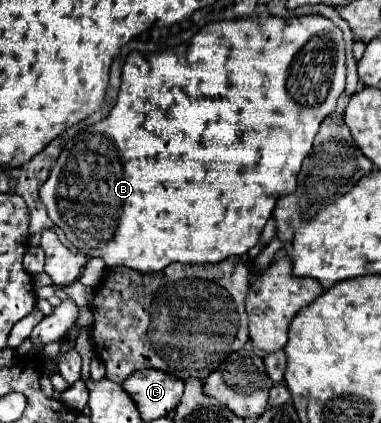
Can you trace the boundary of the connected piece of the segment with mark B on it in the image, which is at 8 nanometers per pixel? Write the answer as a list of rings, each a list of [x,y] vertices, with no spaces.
[[[323,16],[301,18],[241,18],[211,22],[201,28],[195,38],[173,50],[159,54],[133,52],[127,56],[121,76],[121,90],[117,104],[101,122],[87,126],[65,142],[47,182],[41,186],[39,196],[47,206],[49,218],[61,228],[67,240],[87,258],[103,258],[107,266],[127,266],[137,272],[161,272],[171,262],[183,264],[217,264],[229,256],[247,254],[269,220],[279,196],[289,194],[297,186],[297,174],[303,158],[313,146],[313,138],[321,122],[335,110],[335,102],[345,88],[345,42],[341,30]]]

